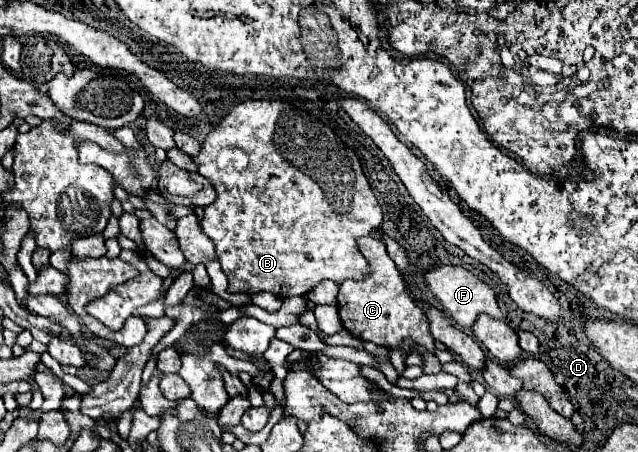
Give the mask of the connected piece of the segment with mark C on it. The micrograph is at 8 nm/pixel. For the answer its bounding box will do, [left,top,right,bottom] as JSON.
[337,235,435,353]

